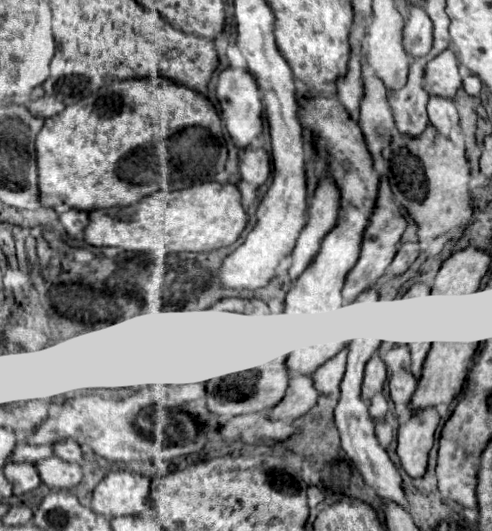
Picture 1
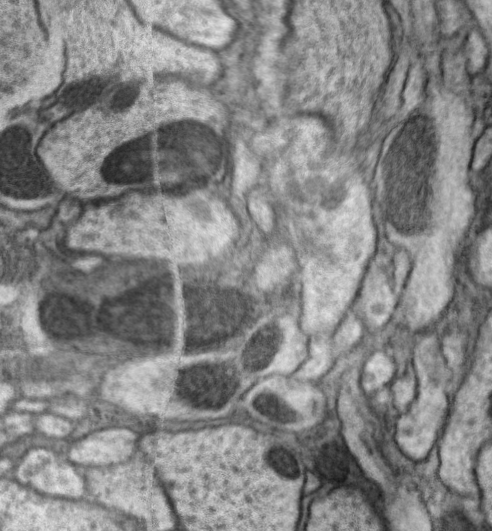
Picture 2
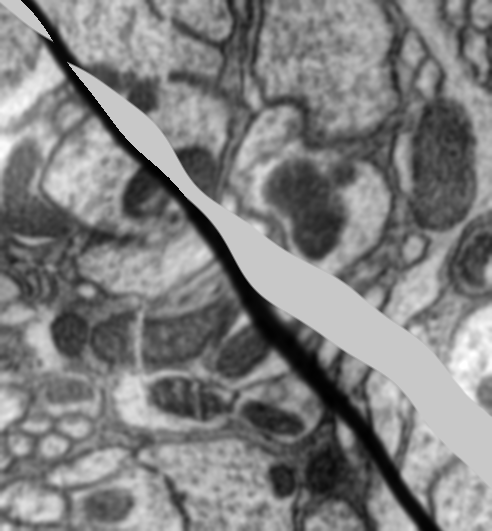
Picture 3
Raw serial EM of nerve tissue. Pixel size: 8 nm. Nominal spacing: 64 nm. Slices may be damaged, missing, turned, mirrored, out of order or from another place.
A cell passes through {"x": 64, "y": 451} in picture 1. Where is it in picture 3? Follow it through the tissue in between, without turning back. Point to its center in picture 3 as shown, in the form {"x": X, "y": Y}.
{"x": 79, "y": 428}

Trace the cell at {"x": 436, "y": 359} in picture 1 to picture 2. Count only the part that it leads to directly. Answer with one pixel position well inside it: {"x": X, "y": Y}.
{"x": 453, "y": 347}

